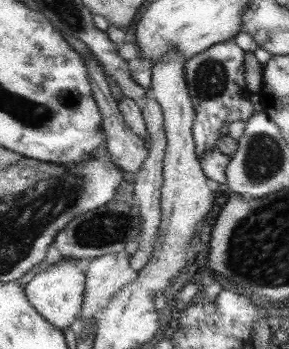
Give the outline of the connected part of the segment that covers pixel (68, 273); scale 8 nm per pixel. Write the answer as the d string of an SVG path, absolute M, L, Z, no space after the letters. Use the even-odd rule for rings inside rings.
M63 257L60 261L49 264L45 269L37 272L23 288L29 304L37 311L37 314L61 331L76 325L76 321L80 318L84 291L84 273L69 260L73 258Z

